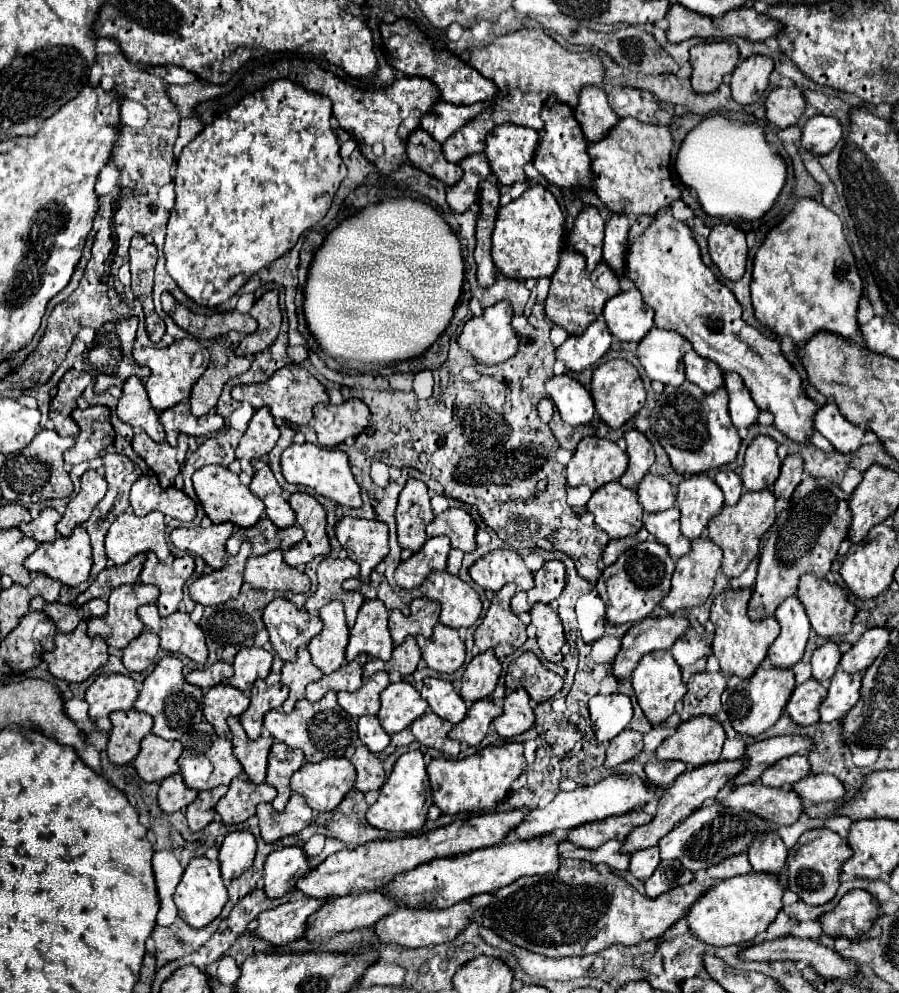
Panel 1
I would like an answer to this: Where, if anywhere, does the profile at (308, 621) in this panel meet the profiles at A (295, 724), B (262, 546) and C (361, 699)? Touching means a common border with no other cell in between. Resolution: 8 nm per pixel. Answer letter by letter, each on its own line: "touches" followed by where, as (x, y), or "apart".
A: apart
B: apart
C: apart

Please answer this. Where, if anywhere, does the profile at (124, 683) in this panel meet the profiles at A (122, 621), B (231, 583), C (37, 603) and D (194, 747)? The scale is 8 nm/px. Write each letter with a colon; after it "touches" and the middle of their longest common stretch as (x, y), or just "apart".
A: apart
B: apart
C: apart
D: apart

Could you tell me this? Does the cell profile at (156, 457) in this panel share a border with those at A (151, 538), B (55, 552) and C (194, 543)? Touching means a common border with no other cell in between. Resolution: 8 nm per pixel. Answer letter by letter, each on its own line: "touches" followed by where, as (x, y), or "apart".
A: apart
B: apart
C: apart

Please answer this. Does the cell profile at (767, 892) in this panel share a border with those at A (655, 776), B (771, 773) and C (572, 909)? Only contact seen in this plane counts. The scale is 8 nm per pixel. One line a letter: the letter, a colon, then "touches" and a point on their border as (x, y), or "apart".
A: apart
B: apart
C: touches (694, 902)

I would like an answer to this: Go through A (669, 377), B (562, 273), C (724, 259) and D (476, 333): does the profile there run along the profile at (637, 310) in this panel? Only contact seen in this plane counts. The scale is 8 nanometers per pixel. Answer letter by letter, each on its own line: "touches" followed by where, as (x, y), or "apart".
A: touches (646, 334)
B: touches (607, 301)
C: apart
D: apart

